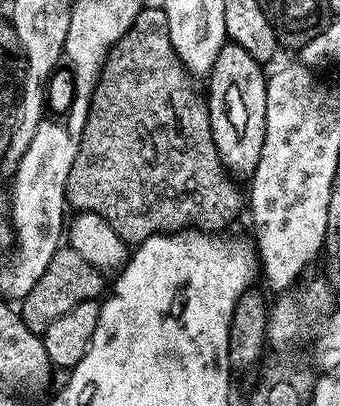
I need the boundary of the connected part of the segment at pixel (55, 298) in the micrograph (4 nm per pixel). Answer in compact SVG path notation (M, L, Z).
M62 246L56 251L54 258L50 258L46 274L42 274L38 282L34 282L34 290L30 290L30 294L26 294L26 298L19 301L18 311L22 322L26 322L30 330L43 334L50 326L50 322L62 318L66 310L74 310L74 306L82 302L103 297L105 292L105 273L92 266L90 262L86 262L86 258L82 258L82 254L78 254L71 246Z

